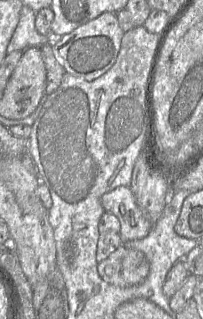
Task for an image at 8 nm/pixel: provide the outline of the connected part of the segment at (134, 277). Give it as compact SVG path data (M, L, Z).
M123 244L99 262L97 270L108 284L126 288L142 283L149 274L150 264L143 252Z

